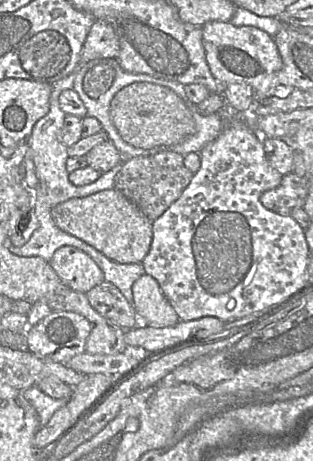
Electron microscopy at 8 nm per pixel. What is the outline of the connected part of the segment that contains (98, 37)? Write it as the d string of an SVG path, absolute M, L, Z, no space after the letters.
M95 19L82 46L79 65L95 59L117 58L119 51L119 39L112 25Z

